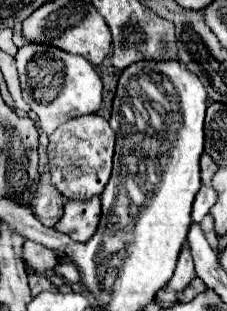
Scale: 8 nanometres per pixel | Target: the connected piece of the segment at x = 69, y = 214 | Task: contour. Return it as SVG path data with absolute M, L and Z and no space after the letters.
M100 197L88 201L66 201L64 215L56 223L56 231L66 233L72 241L88 241L100 221Z

